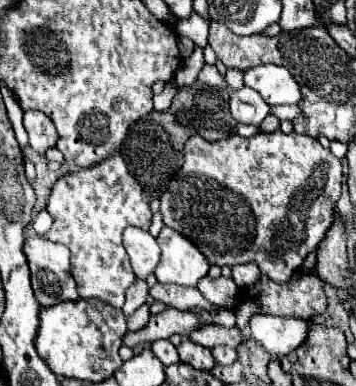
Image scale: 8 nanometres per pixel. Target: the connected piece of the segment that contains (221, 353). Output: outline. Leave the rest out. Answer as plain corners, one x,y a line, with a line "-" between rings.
214,347
212,357
218,365
232,365
236,361
236,351
230,347

